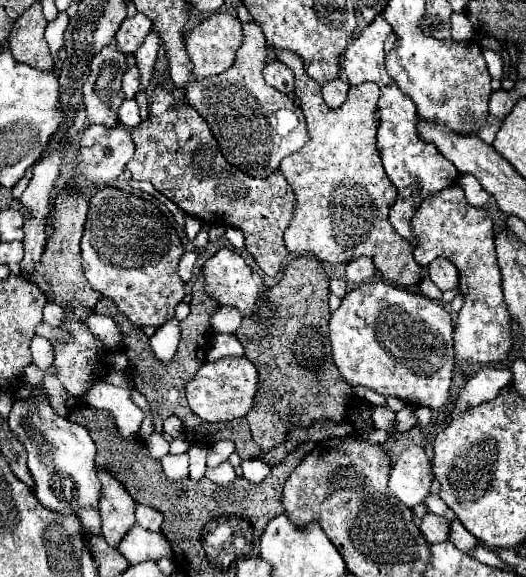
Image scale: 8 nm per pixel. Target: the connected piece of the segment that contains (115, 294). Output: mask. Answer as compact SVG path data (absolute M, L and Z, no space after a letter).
M104 187L96 191L96 195L90 199L88 219L86 219L84 237L82 237L84 275L90 281L92 289L112 299L118 311L124 313L134 325L160 327L164 321L174 317L174 307L184 297L184 283L176 273L176 265L182 253L184 253L184 247L180 243L176 229L170 225L166 215L158 211L154 203L142 197L124 193L116 187Z

